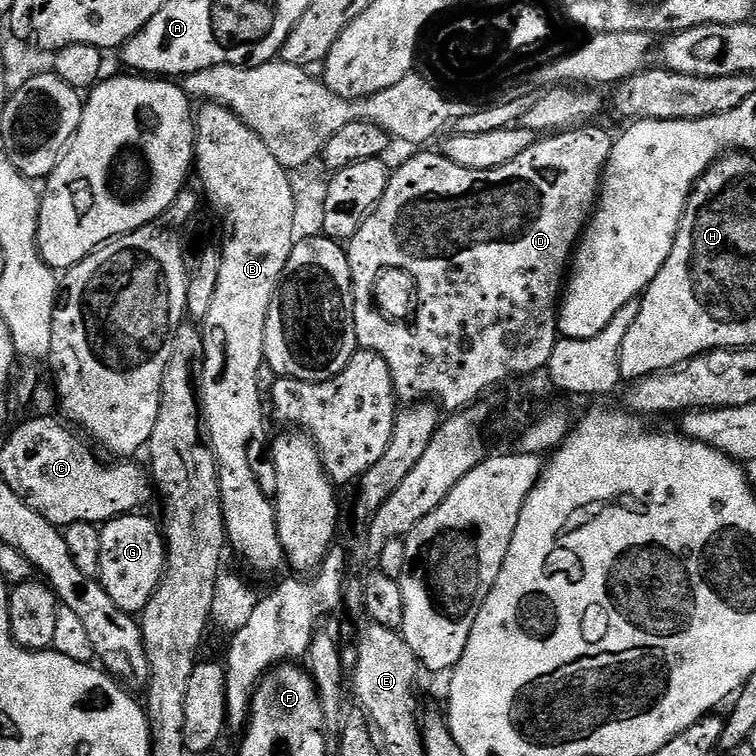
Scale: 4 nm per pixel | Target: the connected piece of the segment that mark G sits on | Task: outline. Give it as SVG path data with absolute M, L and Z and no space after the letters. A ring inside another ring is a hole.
M148 514L116 516L100 528L99 582L119 610L131 614L143 612L150 598L154 598L160 579L164 577L164 568L168 565L168 547L164 544L161 525L144 515Z

